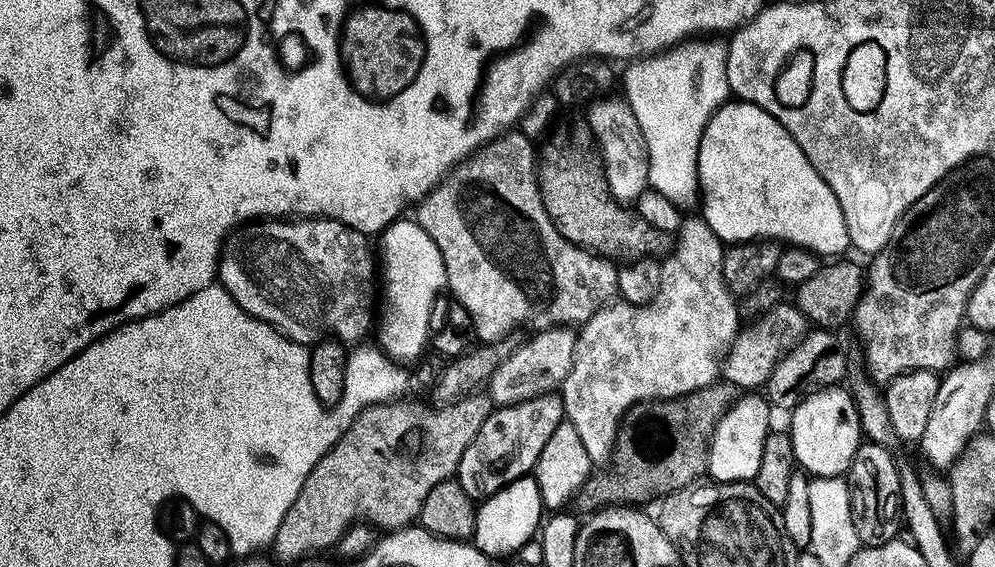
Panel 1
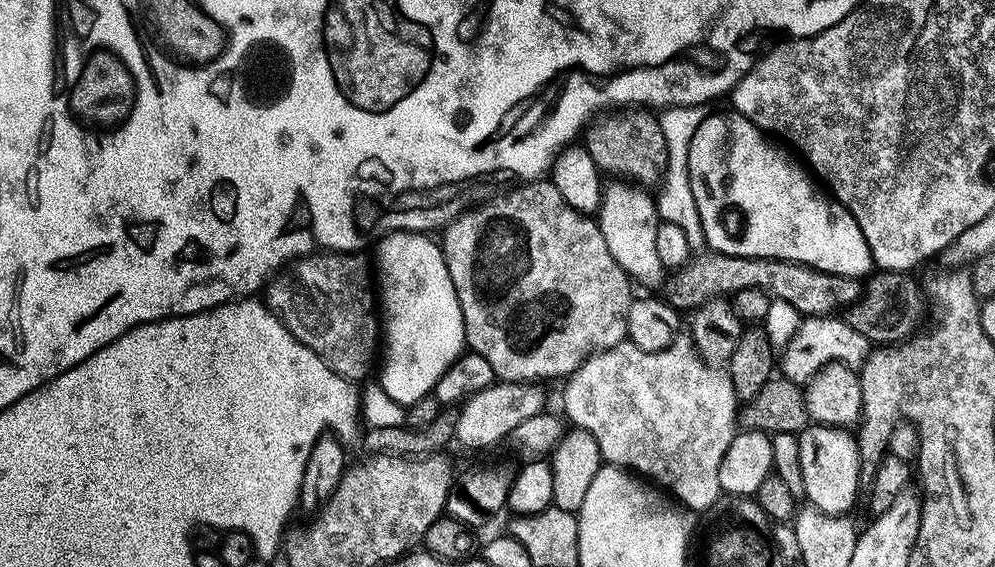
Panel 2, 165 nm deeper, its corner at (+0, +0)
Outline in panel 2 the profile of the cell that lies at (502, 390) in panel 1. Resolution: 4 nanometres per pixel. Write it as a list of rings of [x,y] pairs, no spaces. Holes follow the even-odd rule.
[[[497,382],[486,390],[474,394],[470,399],[459,405],[456,412],[455,443],[465,444],[468,448],[492,448],[499,440],[507,441],[512,431],[526,418],[534,418],[534,414],[545,411],[544,392],[539,383],[510,384]]]

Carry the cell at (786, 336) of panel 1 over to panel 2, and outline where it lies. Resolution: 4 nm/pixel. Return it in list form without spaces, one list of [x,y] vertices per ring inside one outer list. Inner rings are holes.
[[[836,314],[809,316],[801,319],[790,342],[784,345],[779,353],[778,368],[790,382],[803,386],[808,383],[811,376],[818,374],[818,370],[822,370],[828,364],[847,364],[849,366],[863,364],[869,351],[870,341],[862,334],[858,334],[858,330],[854,330],[854,326],[850,326],[847,319]]]

